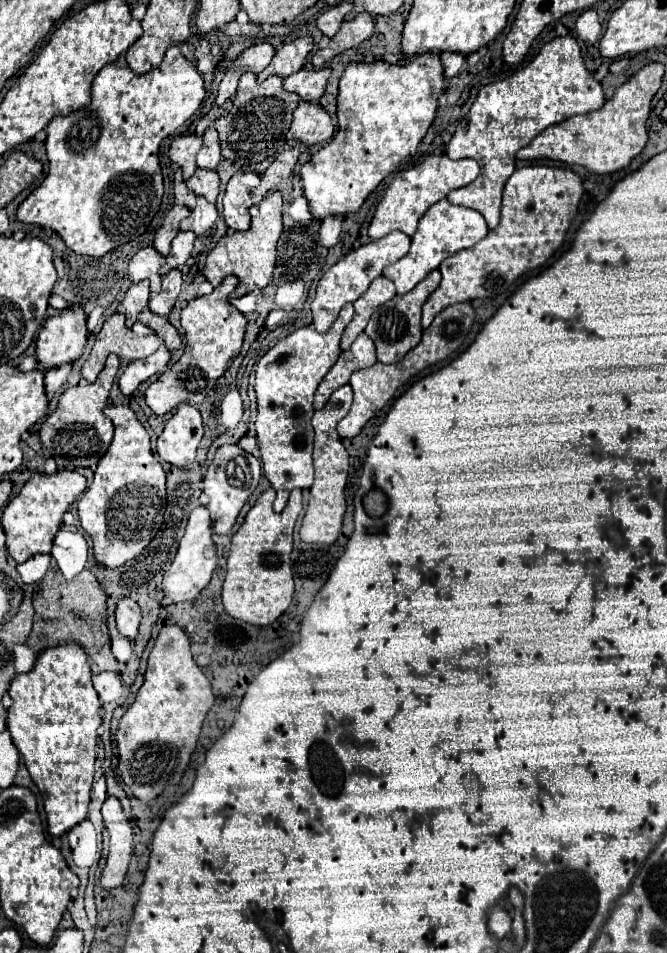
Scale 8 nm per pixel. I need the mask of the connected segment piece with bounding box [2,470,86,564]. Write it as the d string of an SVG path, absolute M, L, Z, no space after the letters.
M62 470L56 474L34 474L22 488L22 492L8 502L2 512L2 528L6 532L8 556L18 564L26 562L34 554L50 554L52 540L62 524L64 512L86 490L86 478L78 472Z

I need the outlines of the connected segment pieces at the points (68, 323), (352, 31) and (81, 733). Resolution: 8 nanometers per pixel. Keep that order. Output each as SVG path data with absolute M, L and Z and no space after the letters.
M80 306L66 308L60 316L48 318L36 340L38 368L52 370L76 362L82 356L86 340L86 314Z
M360 12L354 20L342 22L338 34L328 42L328 46L318 50L312 56L312 66L314 68L322 68L328 60L332 60L334 56L338 56L340 52L344 52L348 48L356 48L358 44L368 40L372 34L374 34L372 16L368 12Z
M76 642L64 646L52 646L38 654L34 668L28 674L18 674L10 684L12 706L8 710L8 730L20 754L26 760L26 768L34 784L44 792L44 808L48 816L48 832L62 836L88 816L90 788L94 778L98 726L102 724L102 706L92 686L92 672L84 648Z

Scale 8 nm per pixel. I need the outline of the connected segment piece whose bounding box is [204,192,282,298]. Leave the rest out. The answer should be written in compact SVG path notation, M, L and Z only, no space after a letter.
M272 192L268 194L260 204L250 208L250 228L246 232L232 232L226 234L208 254L206 266L204 266L204 276L212 286L218 286L228 274L238 276L240 284L238 288L230 294L230 298L240 298L252 290L262 290L270 284L274 266L276 266L276 244L282 234L282 194Z

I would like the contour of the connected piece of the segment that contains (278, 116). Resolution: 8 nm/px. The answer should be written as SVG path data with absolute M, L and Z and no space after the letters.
M242 74L232 110L214 122L214 128L220 134L222 156L234 166L250 166L266 158L274 158L286 144L286 132L290 128L292 112L296 110L298 102L300 96L290 94L282 88L280 76L270 76L262 84L258 84L256 74Z

